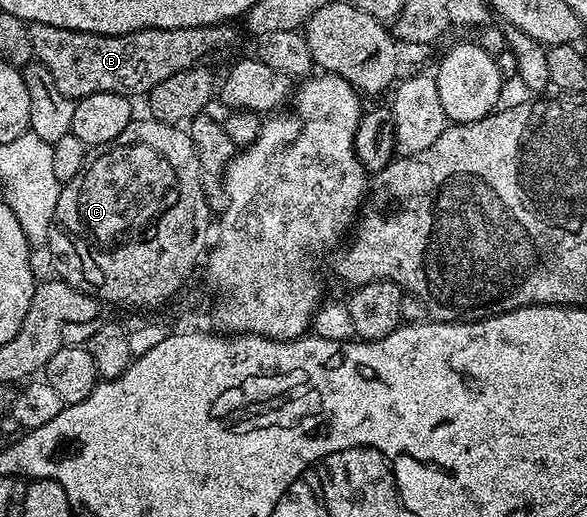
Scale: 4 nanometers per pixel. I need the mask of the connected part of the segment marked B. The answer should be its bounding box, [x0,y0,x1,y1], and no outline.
[30,23,238,102]

